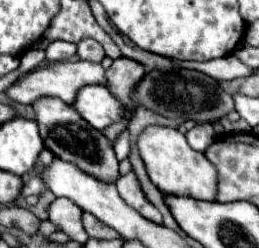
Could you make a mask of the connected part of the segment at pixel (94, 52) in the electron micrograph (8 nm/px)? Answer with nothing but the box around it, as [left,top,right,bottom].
[77,40,105,62]

